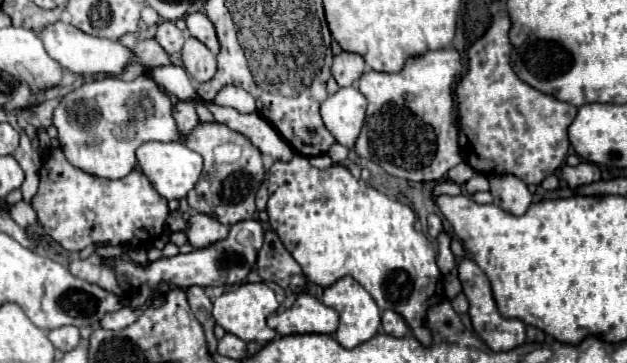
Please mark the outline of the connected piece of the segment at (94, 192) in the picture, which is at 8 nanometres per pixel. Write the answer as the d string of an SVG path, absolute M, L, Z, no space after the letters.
M53 140L51 156L39 170L39 176L39 192L31 206L45 232L71 254L91 244L149 248L165 228L165 218L169 214L167 200L153 190L149 178L139 170L119 180L91 176L69 164L59 142Z

